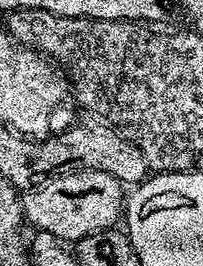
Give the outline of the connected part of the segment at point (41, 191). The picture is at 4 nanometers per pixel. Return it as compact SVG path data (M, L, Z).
M74 169L56 174L26 192L21 197L21 209L34 230L55 235L62 243L76 243L92 233L114 228L122 220L127 193L121 189L123 182L107 175L107 171Z

